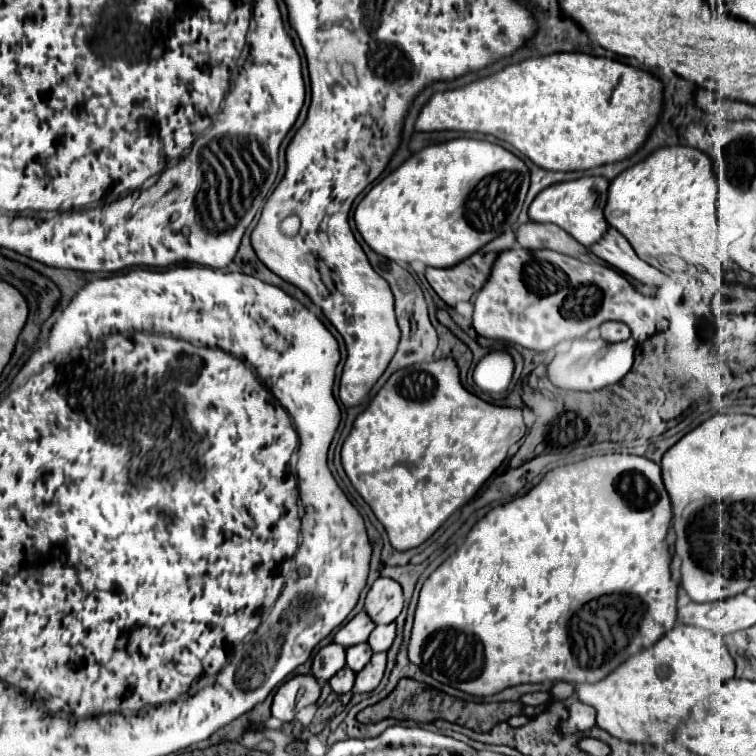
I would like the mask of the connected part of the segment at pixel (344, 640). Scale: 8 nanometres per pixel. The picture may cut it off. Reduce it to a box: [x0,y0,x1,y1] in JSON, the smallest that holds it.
[334,611,374,647]

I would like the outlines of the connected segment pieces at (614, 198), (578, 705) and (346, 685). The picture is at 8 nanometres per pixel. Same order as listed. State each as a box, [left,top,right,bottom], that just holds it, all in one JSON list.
[[604,147,718,278],[560,699,596,733],[330,667,356,693]]

